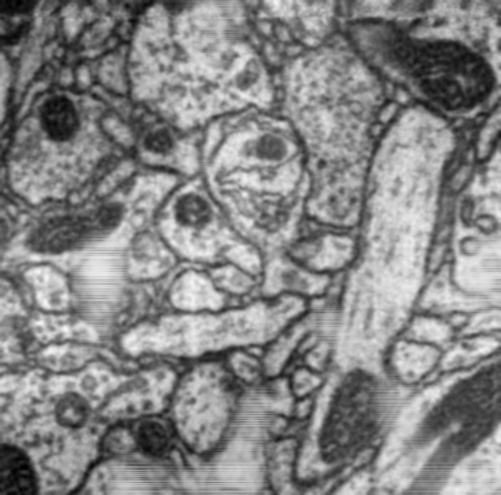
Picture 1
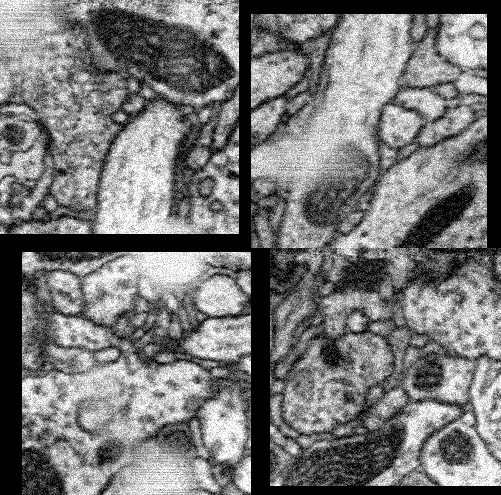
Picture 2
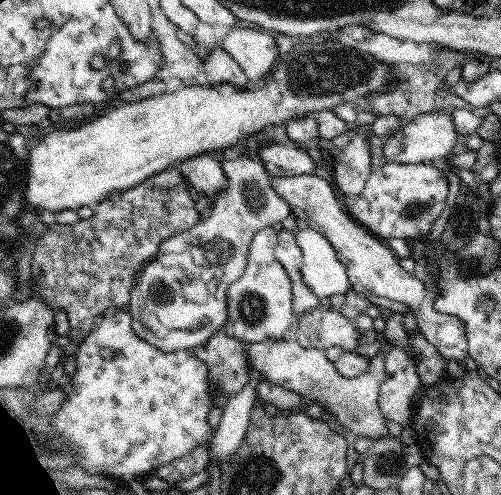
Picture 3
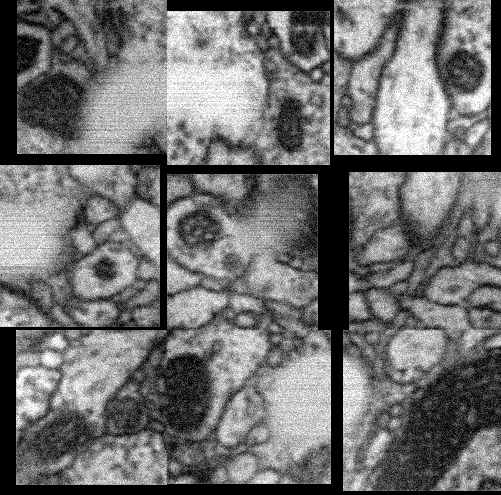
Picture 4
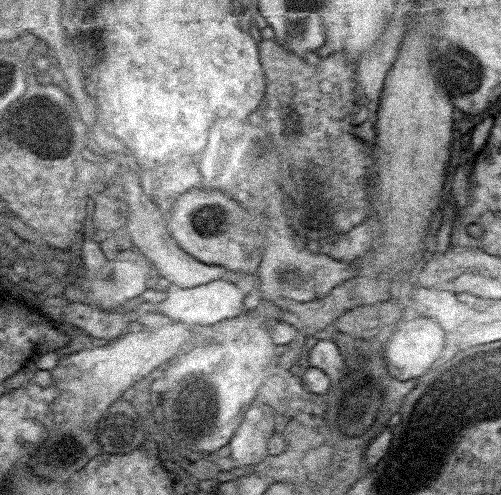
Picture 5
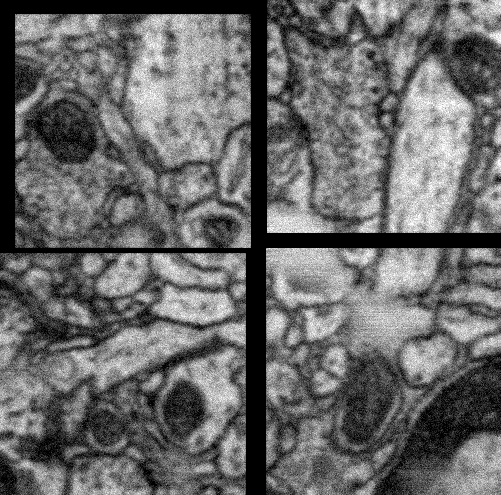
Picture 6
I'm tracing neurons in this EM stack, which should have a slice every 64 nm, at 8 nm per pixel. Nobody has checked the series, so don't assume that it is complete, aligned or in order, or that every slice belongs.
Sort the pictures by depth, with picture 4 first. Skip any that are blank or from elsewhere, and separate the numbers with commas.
4, 5, 6, 3, 1, 2

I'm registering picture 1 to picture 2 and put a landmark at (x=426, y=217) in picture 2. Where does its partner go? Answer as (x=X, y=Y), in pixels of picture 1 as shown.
(x=440, y=451)

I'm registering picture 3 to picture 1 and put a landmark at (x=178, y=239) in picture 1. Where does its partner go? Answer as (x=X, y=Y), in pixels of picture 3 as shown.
(x=285, y=312)

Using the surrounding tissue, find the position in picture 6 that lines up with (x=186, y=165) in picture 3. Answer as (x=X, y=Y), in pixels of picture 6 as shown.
(x=371, y=226)

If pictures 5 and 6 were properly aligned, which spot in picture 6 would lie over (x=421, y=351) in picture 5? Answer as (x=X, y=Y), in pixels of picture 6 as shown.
(x=431, y=359)

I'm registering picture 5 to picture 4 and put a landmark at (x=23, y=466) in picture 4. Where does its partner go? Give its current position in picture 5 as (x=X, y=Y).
(x=20, y=488)

